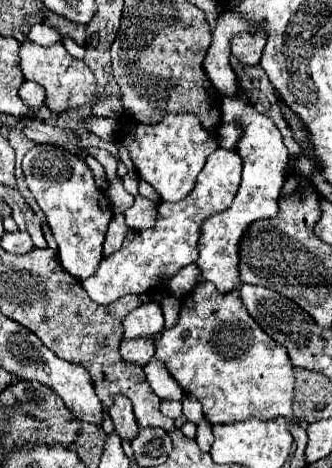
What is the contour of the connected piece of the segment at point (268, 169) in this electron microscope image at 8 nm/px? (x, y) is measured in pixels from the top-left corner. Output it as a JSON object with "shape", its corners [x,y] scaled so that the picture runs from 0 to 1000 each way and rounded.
{"shape":[[[684,205],[672,209],[672,261],[714,265],[726,278],[726,295],[714,299],[714,329],[732,342],[732,385],[714,406],[702,436],[666,453],[636,462],[611,474],[611,496],[599,513],[599,556],[593,568],[605,573],[605,598],[630,598],[660,611],[660,624],[696,624],[726,607],[714,585],[714,521],[738,496],[738,487],[774,466],[822,466],[834,462],[834,423],[846,397],[858,389],[864,368],[864,316],[846,299],[846,282],[798,244],[774,239],[756,222],[744,222],[726,205]]]}

